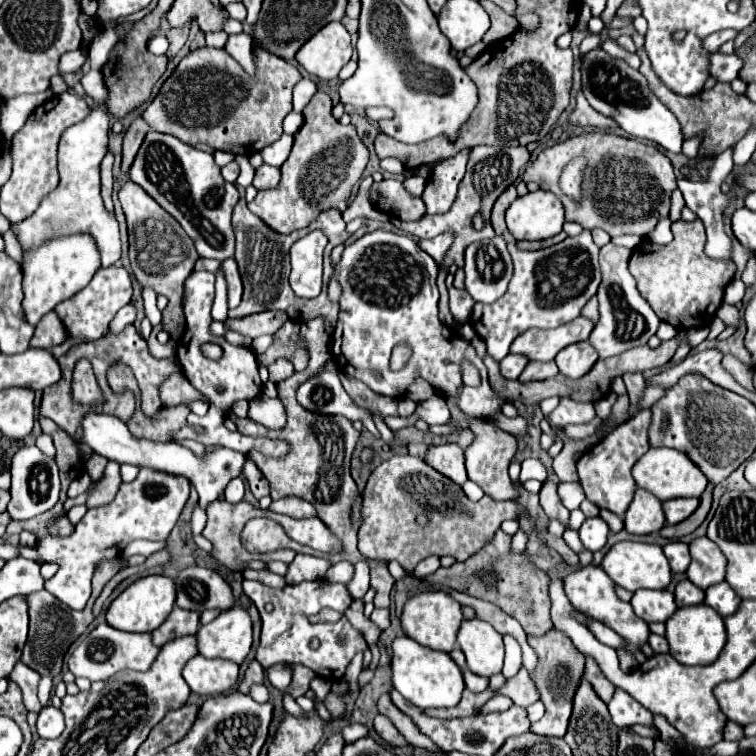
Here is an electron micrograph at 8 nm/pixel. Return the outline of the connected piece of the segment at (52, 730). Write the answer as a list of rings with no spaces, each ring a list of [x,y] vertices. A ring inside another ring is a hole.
[[[52,704],[44,706],[38,714],[38,722],[36,722],[38,734],[40,738],[58,738],[64,730],[64,716],[58,708],[54,708]]]

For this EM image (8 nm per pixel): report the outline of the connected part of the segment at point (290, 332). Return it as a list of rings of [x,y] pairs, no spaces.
[[[288,320],[274,334],[274,342],[270,344],[270,348],[258,356],[258,362],[262,366],[270,366],[278,358],[286,358],[288,362],[294,364],[296,370],[304,370],[306,368],[306,348],[304,348],[304,340],[298,336],[298,328],[300,328],[300,322]]]

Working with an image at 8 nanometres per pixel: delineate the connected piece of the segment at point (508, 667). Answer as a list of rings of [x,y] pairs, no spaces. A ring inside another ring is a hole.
[[[504,636],[504,646],[506,646],[506,658],[504,658],[502,674],[504,678],[512,678],[522,666],[522,652],[518,642],[512,636]]]

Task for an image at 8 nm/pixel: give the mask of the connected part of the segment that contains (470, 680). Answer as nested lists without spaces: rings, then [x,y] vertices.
[[[470,670],[464,672],[464,680],[466,680],[466,688],[468,688],[470,692],[482,692],[482,690],[488,688],[488,678],[478,676],[478,674],[470,672]]]

